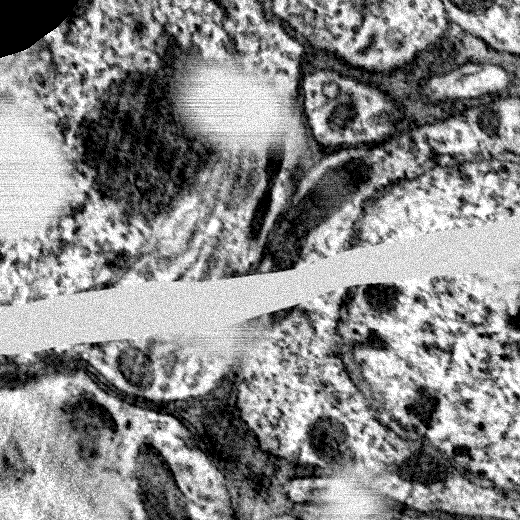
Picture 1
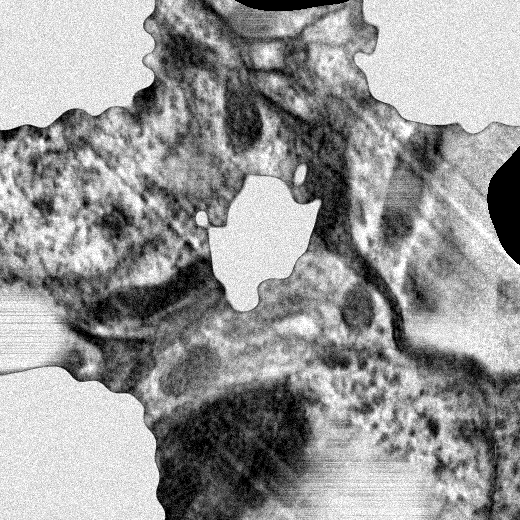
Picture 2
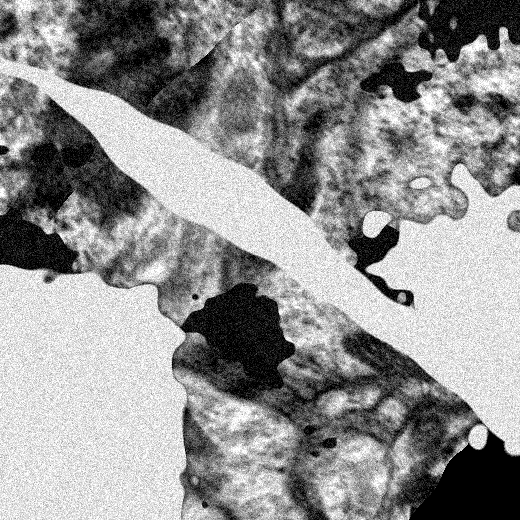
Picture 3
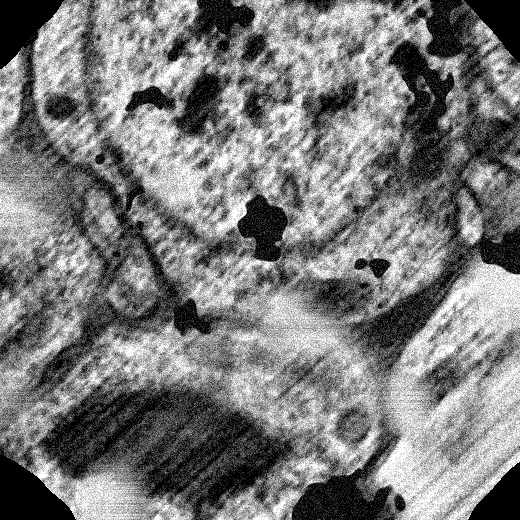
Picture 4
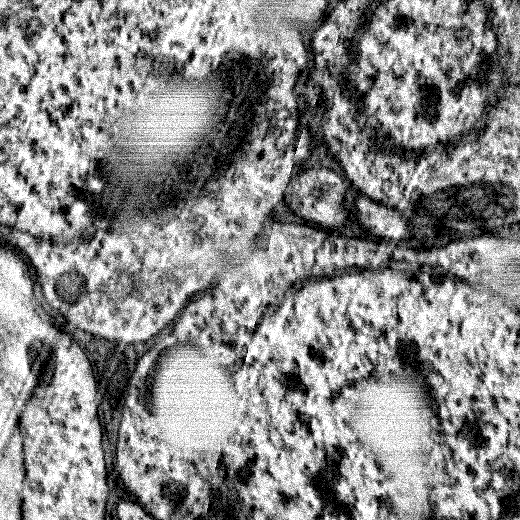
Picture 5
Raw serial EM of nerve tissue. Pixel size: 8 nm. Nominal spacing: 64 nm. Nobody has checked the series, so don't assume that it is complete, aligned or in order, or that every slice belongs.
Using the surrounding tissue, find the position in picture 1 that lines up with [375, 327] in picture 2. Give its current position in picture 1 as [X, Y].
[109, 360]

